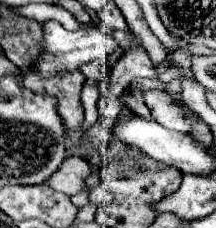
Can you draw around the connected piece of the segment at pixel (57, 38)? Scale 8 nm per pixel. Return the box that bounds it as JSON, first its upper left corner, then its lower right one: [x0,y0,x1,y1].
[37,21,119,77]

